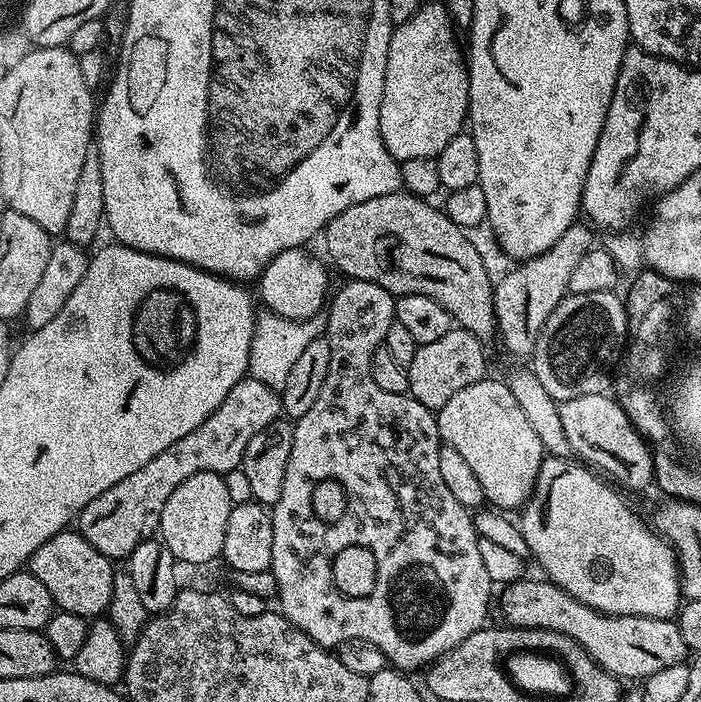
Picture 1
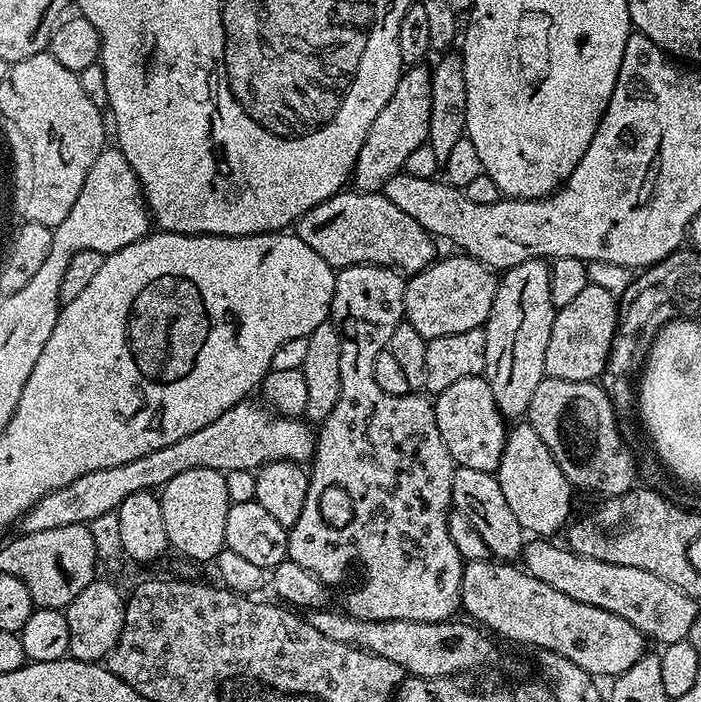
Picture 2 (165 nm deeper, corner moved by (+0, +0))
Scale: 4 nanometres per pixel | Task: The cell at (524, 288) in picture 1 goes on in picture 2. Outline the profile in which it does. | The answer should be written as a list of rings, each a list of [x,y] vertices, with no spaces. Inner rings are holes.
[[[528,259],[526,262],[519,263],[518,266],[507,269],[497,283],[494,303],[483,327],[486,334],[484,377],[491,386],[491,393],[494,394],[494,400],[500,412],[510,420],[516,416],[523,417],[527,413],[530,399],[545,379],[546,347],[550,340],[550,330],[556,313],[550,296],[549,270],[549,263],[545,259]]]

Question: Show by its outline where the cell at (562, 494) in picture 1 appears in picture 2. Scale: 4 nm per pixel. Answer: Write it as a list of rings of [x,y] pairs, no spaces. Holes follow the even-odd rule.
[[[527,422],[520,423],[516,429],[508,432],[500,466],[494,475],[502,486],[502,495],[510,505],[514,518],[518,518],[525,533],[552,538],[560,527],[561,531],[569,523],[568,511],[572,508],[574,486],[566,474],[562,474],[558,462],[554,462],[554,454],[550,454],[546,442],[538,438],[538,430],[534,430]]]

